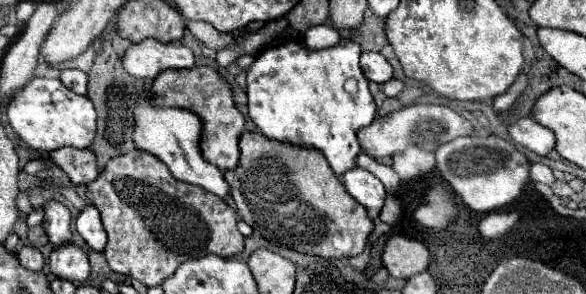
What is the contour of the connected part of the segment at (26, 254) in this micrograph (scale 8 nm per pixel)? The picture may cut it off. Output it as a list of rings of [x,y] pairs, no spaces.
[[[24,245],[18,251],[18,259],[20,259],[22,267],[26,267],[30,271],[40,271],[44,267],[44,255],[36,247],[32,247],[32,245]]]

